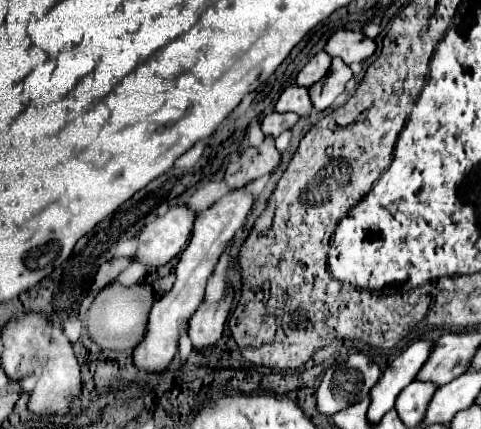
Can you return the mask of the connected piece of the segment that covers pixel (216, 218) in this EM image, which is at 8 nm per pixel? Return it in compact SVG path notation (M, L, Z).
M249 183L245 187L231 189L227 195L219 197L209 209L205 209L205 213L201 211L197 215L193 237L191 237L187 249L181 253L181 259L179 259L179 265L177 265L177 281L175 281L173 289L169 293L165 293L153 305L153 309L149 313L145 337L133 351L133 365L137 369L145 369L145 371L151 371L151 373L161 373L171 365L171 361L177 355L179 335L181 335L181 331L187 329L191 315L201 305L207 279L211 277L211 273L213 273L221 253L225 251L227 243L233 239L237 229L241 229L251 205L253 205L253 191L251 191L251 183Z

